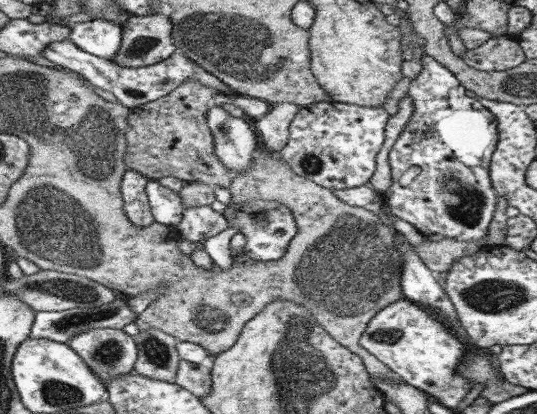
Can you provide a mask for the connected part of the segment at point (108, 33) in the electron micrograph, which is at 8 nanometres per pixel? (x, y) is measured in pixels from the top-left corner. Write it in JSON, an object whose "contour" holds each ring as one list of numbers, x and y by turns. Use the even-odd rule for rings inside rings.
{"contour":[[92,19,69,28,69,40,92,55,113,61,121,48,122,30,113,21]]}

